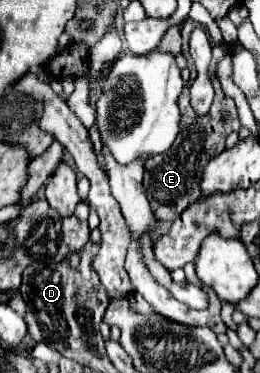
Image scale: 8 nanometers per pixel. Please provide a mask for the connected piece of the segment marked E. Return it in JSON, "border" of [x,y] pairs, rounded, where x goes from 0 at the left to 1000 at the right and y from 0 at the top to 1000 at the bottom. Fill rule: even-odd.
{"border":[[[719,51],[700,78],[700,145],[715,153],[723,164],[719,180],[731,185],[731,214],[704,236],[692,260],[685,260],[685,287],[692,287],[692,303],[700,303],[700,351],[685,357],[685,373],[677,373],[677,383],[669,383],[662,405],[646,405],[638,416],[577,416],[577,426],[554,432],[554,485],[546,485],[546,496],[554,496],[562,528],[577,534],[577,550],[592,555],[592,582],[608,587],[608,598],[592,598],[592,614],[600,614],[615,598],[631,598],[631,592],[669,592],[731,544],[762,539],[762,523],[777,517],[777,512],[769,512],[769,485],[777,485],[785,442],[800,437],[800,426],[815,426],[815,421],[831,421],[838,410],[862,405],[862,373],[869,373],[869,362],[877,362],[892,346],[908,346],[908,340],[923,335],[915,308],[908,308],[900,271],[854,249],[831,196],[838,164],[862,150],[869,126],[815,126],[815,166],[808,172],[800,206],[808,206],[808,217],[815,217],[815,228],[823,228],[831,260],[823,260],[808,298],[800,298],[792,308],[762,308],[762,303],[738,292],[738,282],[731,282],[727,239],[758,204],[758,188],[742,164],[731,158],[723,115],[731,91],[758,67],[758,62]]]}

